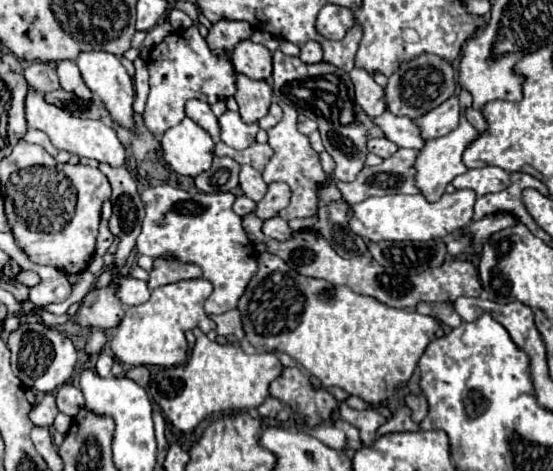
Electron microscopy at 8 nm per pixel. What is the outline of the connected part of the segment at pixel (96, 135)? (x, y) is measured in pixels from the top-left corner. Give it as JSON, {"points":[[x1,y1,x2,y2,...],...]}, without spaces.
{"points":[[29,88,29,94,25,98,25,118,27,118,29,128,43,130,51,138,53,146,59,150,67,150,71,154,85,156,85,158,95,158,95,160,107,162,111,166,123,166,123,162,125,162,123,144,119,142,113,128,109,128,101,120,83,120,79,116,73,116,67,110,63,110,55,104,49,104,45,100,45,96,33,88]]}

